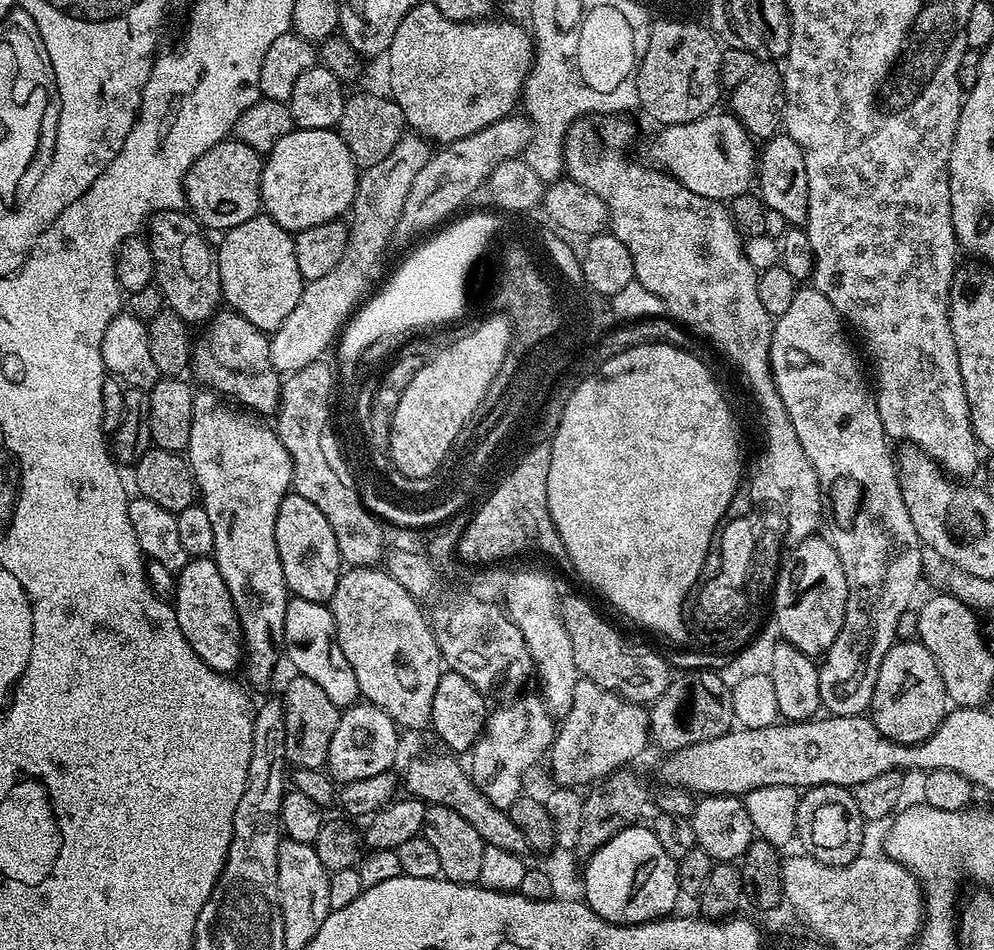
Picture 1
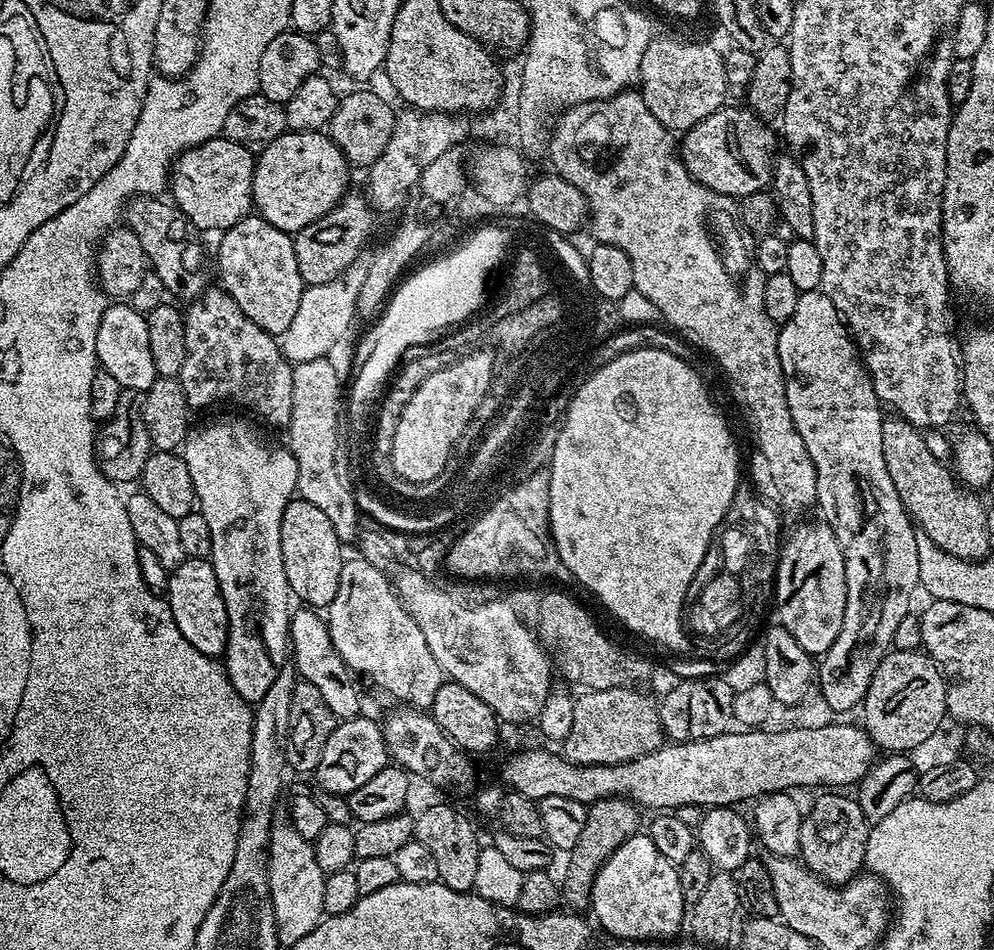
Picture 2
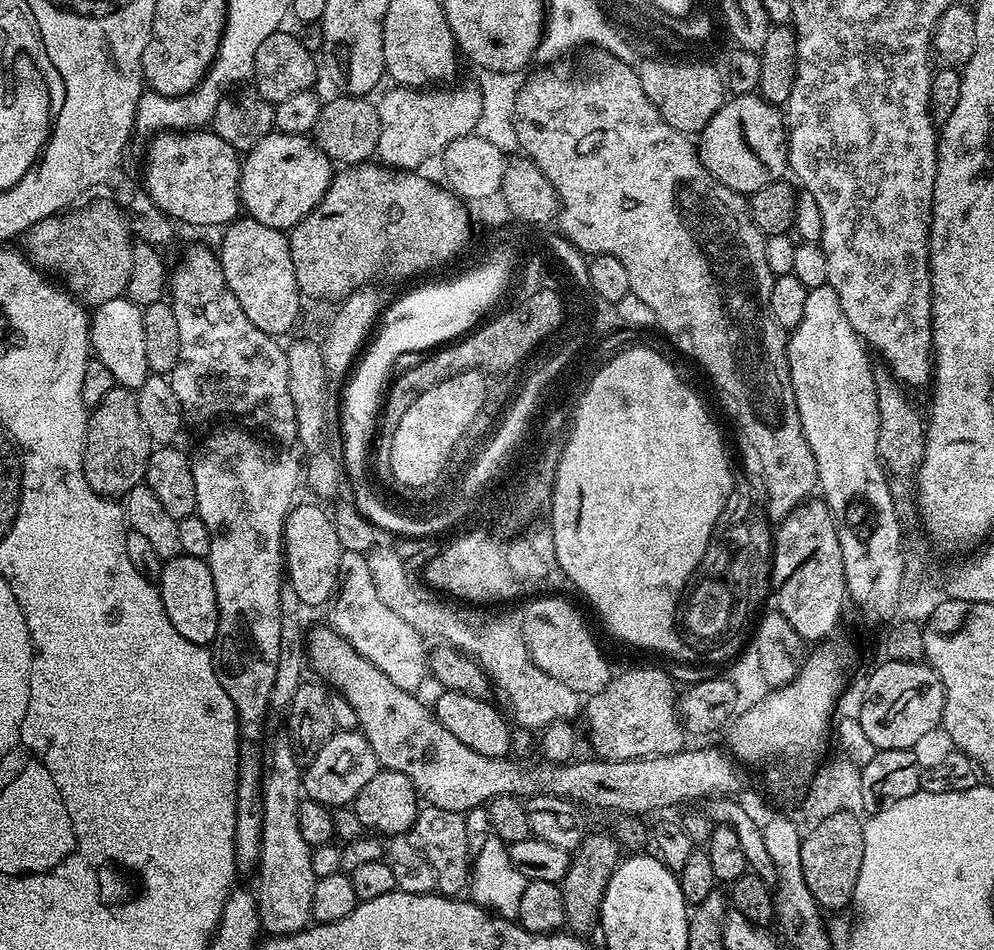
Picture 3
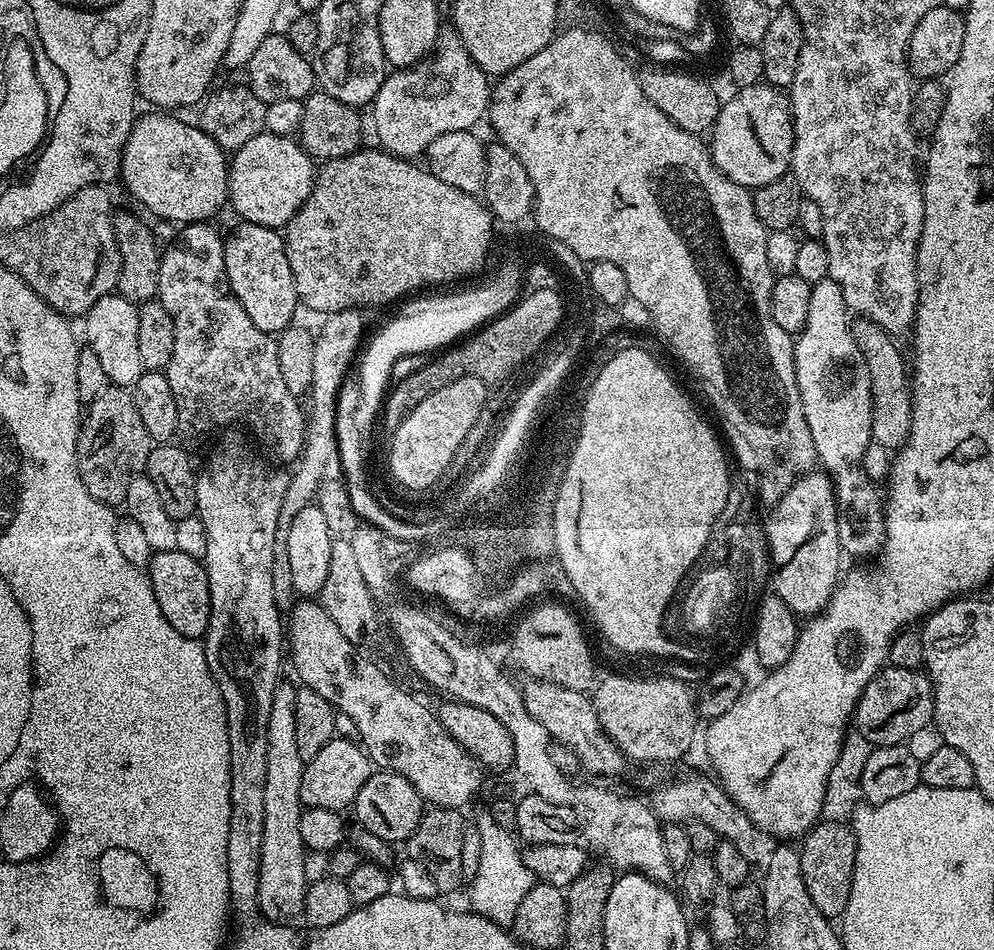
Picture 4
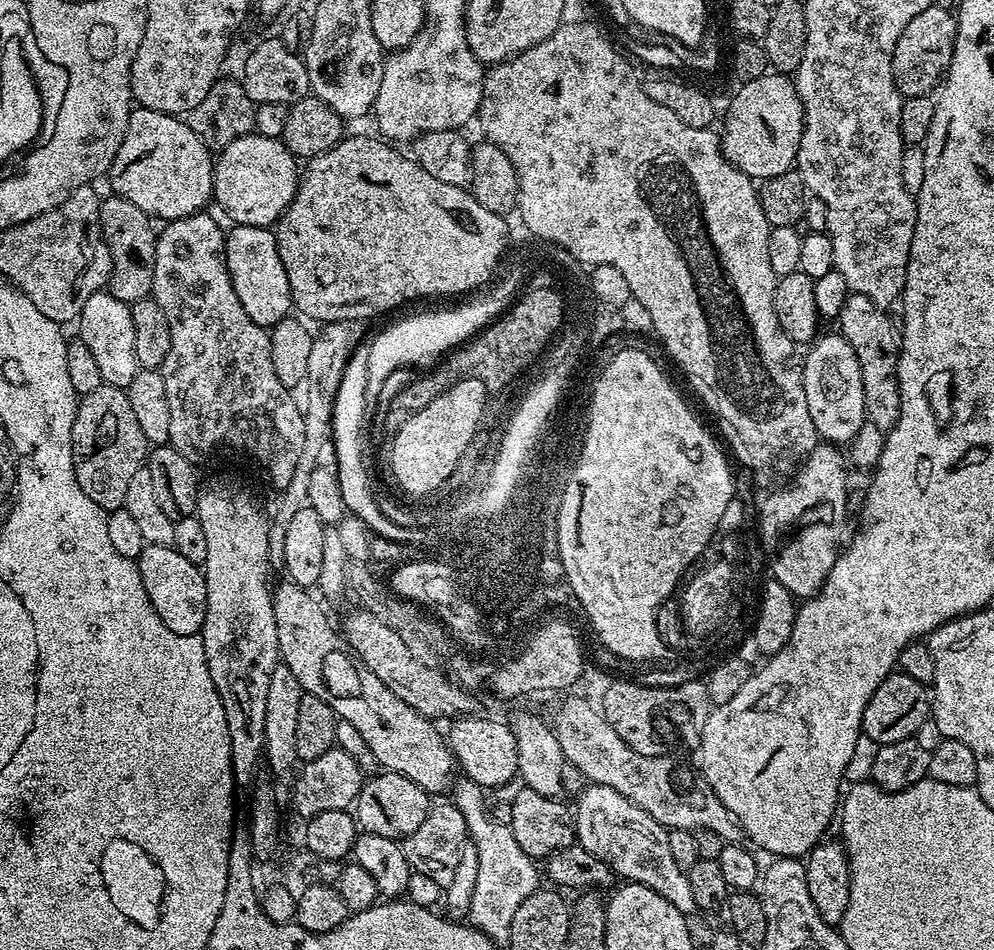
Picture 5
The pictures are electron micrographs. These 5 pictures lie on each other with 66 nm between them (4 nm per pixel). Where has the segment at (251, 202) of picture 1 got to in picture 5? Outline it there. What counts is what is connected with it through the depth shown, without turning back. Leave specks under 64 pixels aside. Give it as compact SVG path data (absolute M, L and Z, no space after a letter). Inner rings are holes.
M136 106L130 114L122 146L118 146L118 154L114 154L114 162L108 169L107 179L112 180L111 191L115 195L126 198L126 202L134 202L134 206L138 206L138 210L142 210L147 216L167 222L205 211L213 203L213 163L213 153L202 142L202 138L198 138L198 134L190 130L187 119Z

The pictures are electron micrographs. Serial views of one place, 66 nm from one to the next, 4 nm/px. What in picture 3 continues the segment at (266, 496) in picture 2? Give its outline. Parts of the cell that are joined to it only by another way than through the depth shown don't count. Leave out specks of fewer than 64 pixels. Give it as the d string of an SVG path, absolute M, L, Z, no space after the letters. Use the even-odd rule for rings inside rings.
M224 428L204 440L197 456L191 457L196 491L195 515L206 522L210 530L210 554L206 557L210 574L214 578L214 590L218 594L218 630L210 645L214 670L222 690L230 694L236 717L240 723L240 761L238 762L238 786L236 787L236 821L234 822L234 846L236 867L241 873L248 872L260 863L262 846L262 781L266 768L260 765L260 748L256 743L264 736L264 718L270 713L270 690L274 690L274 670L278 670L278 646L280 645L280 586L282 583L282 541L284 523L288 511L297 503L296 491L302 488L302 464L288 453L271 443L263 444L259 435L251 436L240 428Z

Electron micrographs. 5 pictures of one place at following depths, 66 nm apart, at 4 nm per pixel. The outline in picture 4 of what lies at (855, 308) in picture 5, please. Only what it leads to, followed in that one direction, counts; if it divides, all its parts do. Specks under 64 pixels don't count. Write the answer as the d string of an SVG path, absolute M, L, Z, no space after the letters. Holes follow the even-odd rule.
M857 319L854 324L856 344L866 358L872 385L872 439L890 450L899 450L908 443L912 435L912 390L910 376L904 372L904 356L897 341L882 326L872 320Z

